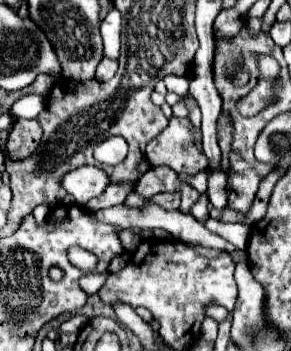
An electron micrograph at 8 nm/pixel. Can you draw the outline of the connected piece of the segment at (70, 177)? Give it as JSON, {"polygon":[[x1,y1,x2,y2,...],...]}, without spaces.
{"polygon":[[80,166,62,178,62,186,80,206,86,206,88,200,100,196,108,184,110,174,96,166]]}

